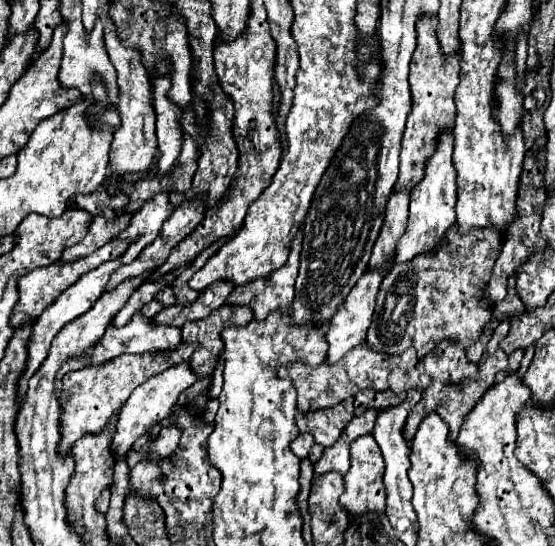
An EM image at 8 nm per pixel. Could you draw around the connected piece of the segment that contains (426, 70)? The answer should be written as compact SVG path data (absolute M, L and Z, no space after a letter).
M423 16L417 32L417 50L411 60L411 92L413 92L413 110L407 118L405 134L403 134L403 150L401 150L401 170L399 180L393 190L411 192L423 180L423 166L431 152L435 152L435 142L439 142L439 134L453 132L455 128L455 88L459 84L459 52L453 58L445 58L441 54L437 42L437 18Z

